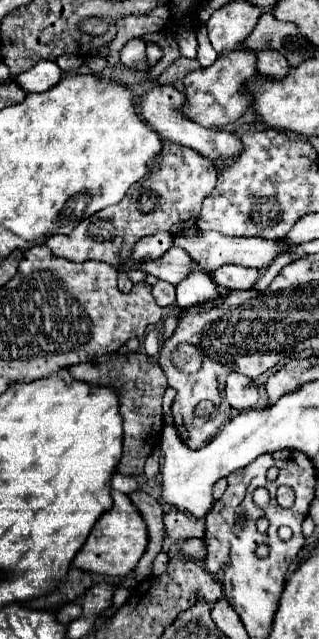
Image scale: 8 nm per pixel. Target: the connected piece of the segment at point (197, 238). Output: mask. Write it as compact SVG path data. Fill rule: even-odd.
M196 231L192 235L178 235L174 239L174 245L180 245L188 251L188 255L198 263L202 265L208 273L214 273L214 269L226 265L226 263L236 263L236 265L244 265L244 267L256 267L256 269L262 269L262 267L270 267L274 263L274 259L282 253L292 253L294 247L288 245L286 239L280 239L280 241L266 241L262 237L226 237L226 235L220 235L216 231Z

